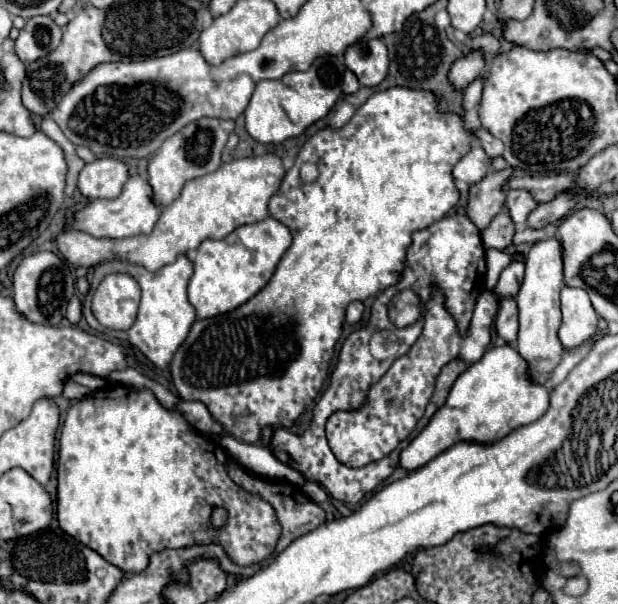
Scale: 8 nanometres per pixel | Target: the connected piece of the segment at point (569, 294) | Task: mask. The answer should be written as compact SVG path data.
M562 287L562 325L560 325L560 341L566 349L578 347L590 337L596 335L598 315L588 299L584 289L576 287Z

